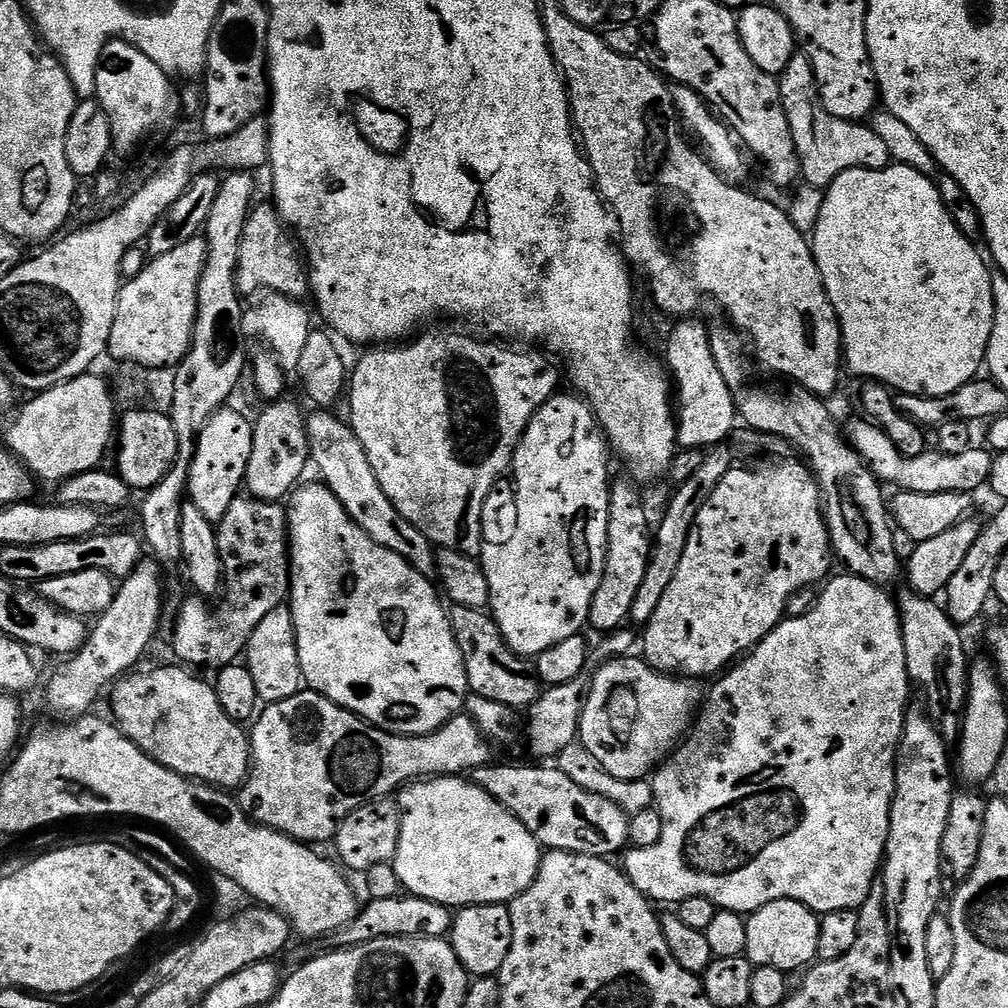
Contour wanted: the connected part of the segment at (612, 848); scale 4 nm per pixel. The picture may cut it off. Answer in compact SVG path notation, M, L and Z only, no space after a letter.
M493 763L475 769L471 773L472 783L486 790L503 806L545 849L557 852L573 852L579 856L615 857L629 847L628 818L610 798L590 794L582 790L559 767L519 768L516 764Z

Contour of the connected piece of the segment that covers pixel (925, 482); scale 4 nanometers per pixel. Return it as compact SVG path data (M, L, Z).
M864 418L846 426L846 438L863 458L876 478L885 485L894 484L897 489L912 493L975 493L974 490L987 485L993 468L993 453L985 447L973 446L962 454L946 455L939 450L927 450L917 458L906 458L896 450L892 440L884 431Z

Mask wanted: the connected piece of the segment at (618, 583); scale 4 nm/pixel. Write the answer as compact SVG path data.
M623 478L611 485L608 493L608 549L602 582L594 602L590 606L588 624L596 627L600 634L615 632L632 614L634 598L642 578L646 578L646 566L652 553L654 528L648 525L648 512L643 508L644 500L640 497L641 489L631 479Z

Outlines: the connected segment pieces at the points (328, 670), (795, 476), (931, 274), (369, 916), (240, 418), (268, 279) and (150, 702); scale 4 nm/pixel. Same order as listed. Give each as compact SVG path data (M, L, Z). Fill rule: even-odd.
M305 483L303 486L297 487L286 504L290 607L294 618L294 630L298 642L298 662L302 666L304 684L311 691L325 696L330 702L342 706L346 711L354 713L362 720L367 720L369 724L373 724L375 728L380 728L384 732L399 736L430 734L465 711L465 704L470 693L462 650L458 650L458 642L454 638L454 630L450 626L449 609L444 608L445 601L442 599L437 585L429 577L418 574L418 570L414 570L414 566L410 566L410 562L406 562L406 558L394 554L394 550L386 550L386 546L378 546L378 542L374 542L374 538L370 538L370 534L366 534L366 530L362 530L362 526L358 526L358 522L354 522L354 518L350 518L350 514L346 514L342 502L338 502L338 498L334 498L332 491L324 487L323 483L315 483Z
M780 464L765 472L734 466L726 478L718 482L706 506L698 510L682 563L666 594L662 594L654 618L643 625L642 656L651 668L677 678L715 677L723 673L780 625L787 613L784 611L788 608L788 599L795 592L811 584L819 585L829 575L828 567L834 564L834 553L828 524L824 521L820 485L811 471L800 464Z
M893 163L886 168L870 170L855 168L846 170L833 184L826 189L821 213L815 231L810 236L812 253L816 259L818 270L822 274L822 282L826 294L836 311L840 323L840 338L842 341L842 360L856 376L864 376L865 381L880 381L888 388L905 396L945 396L954 394L962 386L966 386L981 375L988 359L990 334L994 330L994 290L992 289L993 269L986 259L985 253L975 248L973 241L954 226L950 214L940 197L939 187L933 177L923 176L910 166Z
M400 894L381 900L369 899L367 903L361 907L355 918L345 928L335 933L334 940L337 940L337 945L355 948L358 944L391 936L425 936L438 940L451 933L453 909L442 906L438 902L423 900L411 894Z
M225 406L208 419L206 426L202 426L200 437L196 439L186 496L210 521L220 521L241 495L250 450L256 441L252 436L252 425L251 419L247 420L242 413L235 412L232 406Z
M257 203L248 215L238 254L236 287L244 294L265 288L265 293L288 296L291 300L299 301L309 295L308 273L302 263L301 249L294 243L289 229L281 225L271 203Z
M176 667L180 668L156 668L153 672L136 670L117 680L110 689L115 723L145 754L154 758L154 762L166 766L170 771L188 776L191 780L201 780L213 788L239 789L248 779L252 762L249 733L245 729L243 732L240 729L243 727L232 720L226 710L222 710L216 689L209 681L207 684L206 681L191 676L187 667Z

